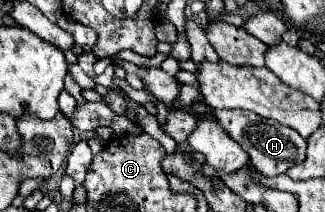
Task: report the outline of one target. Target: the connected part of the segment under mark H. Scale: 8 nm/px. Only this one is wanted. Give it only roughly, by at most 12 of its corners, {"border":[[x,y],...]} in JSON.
{"border":[[213,109],[265,177],[305,161],[295,129],[243,109]]}

